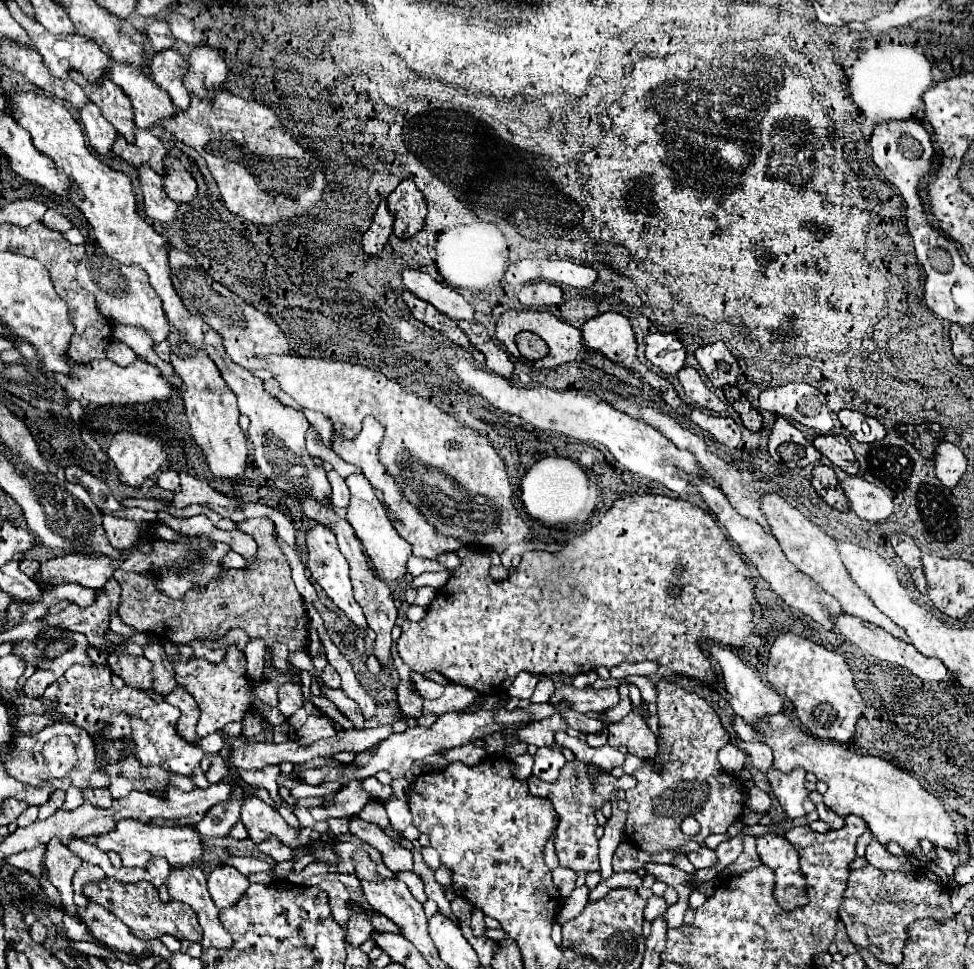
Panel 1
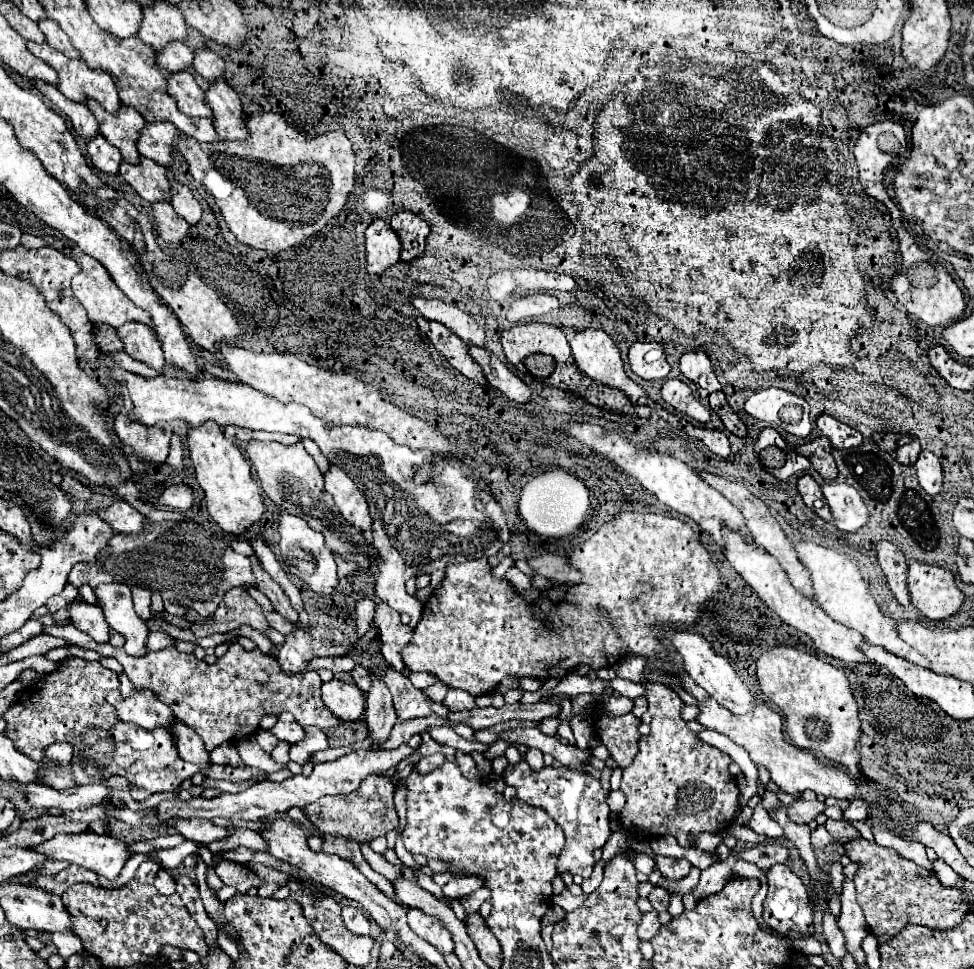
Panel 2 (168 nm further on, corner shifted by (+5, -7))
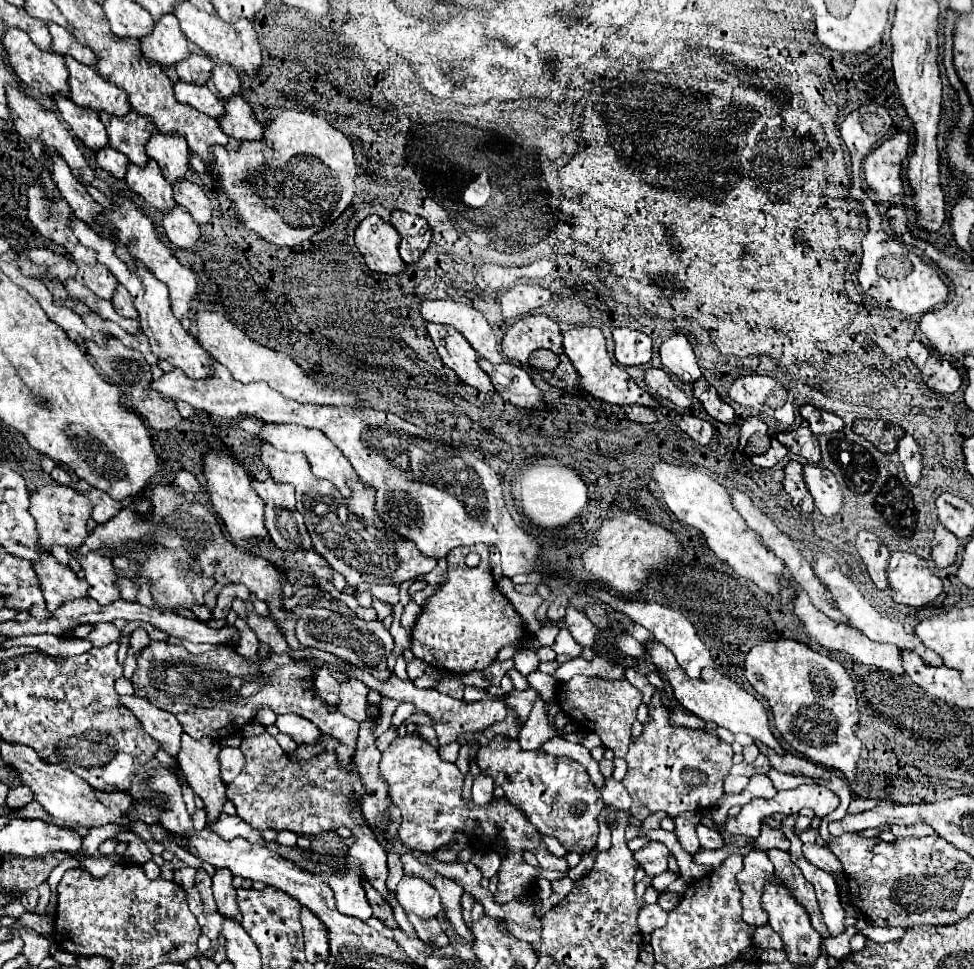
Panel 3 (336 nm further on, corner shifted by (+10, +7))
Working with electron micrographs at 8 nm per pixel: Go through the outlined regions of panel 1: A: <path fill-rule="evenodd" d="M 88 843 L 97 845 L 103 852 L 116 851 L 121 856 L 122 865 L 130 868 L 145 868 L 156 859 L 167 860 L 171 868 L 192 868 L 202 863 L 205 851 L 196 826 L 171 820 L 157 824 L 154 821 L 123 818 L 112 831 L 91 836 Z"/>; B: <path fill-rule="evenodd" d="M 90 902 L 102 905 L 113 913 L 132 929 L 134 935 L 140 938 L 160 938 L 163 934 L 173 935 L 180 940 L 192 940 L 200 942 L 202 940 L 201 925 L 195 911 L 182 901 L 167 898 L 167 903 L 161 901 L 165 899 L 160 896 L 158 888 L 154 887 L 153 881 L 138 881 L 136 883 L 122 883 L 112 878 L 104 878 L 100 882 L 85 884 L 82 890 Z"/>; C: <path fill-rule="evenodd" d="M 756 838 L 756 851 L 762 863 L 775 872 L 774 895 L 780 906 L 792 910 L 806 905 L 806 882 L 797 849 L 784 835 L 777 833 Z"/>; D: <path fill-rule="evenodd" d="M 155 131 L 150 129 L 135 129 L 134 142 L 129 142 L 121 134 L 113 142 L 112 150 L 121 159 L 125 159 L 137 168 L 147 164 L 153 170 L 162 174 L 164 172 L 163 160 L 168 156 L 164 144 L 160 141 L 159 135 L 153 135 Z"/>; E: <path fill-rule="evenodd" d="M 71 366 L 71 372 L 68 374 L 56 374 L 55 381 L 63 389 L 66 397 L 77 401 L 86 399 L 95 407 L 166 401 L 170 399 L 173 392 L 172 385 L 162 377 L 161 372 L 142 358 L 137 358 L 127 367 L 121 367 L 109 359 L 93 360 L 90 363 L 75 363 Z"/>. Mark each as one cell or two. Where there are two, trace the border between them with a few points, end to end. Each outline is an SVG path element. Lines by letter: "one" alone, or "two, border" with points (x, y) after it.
A: one
B: one
C: one
D: one
E: one

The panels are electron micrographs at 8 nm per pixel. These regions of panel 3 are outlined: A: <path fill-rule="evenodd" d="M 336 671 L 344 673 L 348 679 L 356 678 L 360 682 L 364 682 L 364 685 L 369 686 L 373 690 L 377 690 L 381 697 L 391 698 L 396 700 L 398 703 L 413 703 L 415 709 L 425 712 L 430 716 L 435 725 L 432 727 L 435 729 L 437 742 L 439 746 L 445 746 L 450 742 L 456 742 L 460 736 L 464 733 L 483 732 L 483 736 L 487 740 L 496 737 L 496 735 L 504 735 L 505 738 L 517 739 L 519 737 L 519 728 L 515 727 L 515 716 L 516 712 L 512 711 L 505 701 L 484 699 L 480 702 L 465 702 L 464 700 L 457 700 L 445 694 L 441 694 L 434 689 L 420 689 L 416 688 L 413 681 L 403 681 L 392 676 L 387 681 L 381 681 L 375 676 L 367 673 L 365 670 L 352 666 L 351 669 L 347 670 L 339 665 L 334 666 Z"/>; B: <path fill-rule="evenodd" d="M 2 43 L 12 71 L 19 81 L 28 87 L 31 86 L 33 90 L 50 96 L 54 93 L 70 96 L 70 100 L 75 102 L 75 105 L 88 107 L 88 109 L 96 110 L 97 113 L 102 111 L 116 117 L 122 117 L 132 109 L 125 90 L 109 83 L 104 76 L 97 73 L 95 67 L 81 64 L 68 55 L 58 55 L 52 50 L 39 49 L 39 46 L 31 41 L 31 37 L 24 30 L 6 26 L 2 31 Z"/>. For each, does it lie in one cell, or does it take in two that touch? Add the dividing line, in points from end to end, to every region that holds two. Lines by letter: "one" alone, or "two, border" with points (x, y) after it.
A: two, border (512, 711), (501, 721), (481, 730)
B: two, border (62, 55), (64, 65), (68, 70), (67, 83), (70, 95)

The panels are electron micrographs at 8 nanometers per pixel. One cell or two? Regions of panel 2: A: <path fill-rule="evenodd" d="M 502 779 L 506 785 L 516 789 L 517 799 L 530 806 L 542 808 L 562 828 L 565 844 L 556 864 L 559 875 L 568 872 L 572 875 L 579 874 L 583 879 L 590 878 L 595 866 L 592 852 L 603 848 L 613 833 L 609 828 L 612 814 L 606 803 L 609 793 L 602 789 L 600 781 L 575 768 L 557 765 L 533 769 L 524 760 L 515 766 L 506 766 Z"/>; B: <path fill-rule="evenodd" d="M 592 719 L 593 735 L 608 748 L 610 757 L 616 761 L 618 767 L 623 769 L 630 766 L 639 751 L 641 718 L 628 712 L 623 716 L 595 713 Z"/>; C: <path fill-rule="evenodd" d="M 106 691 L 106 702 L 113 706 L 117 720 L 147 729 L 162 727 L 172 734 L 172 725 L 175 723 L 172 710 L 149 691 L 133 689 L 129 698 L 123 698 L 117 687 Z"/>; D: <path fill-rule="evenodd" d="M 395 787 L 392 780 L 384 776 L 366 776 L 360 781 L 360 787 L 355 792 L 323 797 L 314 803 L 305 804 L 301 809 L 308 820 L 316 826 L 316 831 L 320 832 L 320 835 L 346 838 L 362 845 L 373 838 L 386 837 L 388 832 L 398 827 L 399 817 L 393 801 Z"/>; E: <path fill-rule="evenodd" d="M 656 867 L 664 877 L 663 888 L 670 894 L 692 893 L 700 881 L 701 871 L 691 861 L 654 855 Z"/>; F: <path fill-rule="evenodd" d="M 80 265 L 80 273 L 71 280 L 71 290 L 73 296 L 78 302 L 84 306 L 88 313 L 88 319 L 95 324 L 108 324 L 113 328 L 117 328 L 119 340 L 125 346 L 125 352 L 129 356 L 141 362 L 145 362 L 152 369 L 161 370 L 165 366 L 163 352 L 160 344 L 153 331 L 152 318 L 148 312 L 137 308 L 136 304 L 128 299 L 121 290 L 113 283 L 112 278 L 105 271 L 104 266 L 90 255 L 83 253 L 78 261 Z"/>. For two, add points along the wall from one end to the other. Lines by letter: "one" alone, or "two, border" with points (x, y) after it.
A: one
B: one
C: one
D: one
E: two, border (693, 866), (680, 879), (666, 878), (664, 880)
F: two, border (152, 328), (146, 323), (134, 320), (123, 323), (117, 329)

